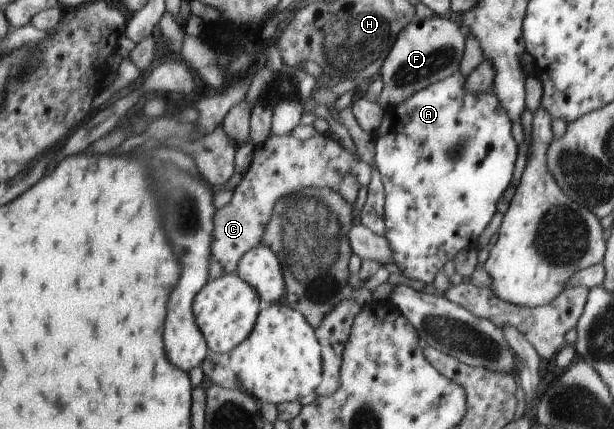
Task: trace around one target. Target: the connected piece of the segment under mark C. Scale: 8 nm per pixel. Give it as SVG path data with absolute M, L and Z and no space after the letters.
M292 133L285 136L270 135L255 150L253 162L245 172L229 204L225 204L215 212L208 280L235 273L243 254L261 243L273 214L273 206L281 198L311 186L337 190L347 174L355 174L360 186L367 187L371 182L371 173L372 168L367 163L357 160L353 152L342 148L339 142L333 140L327 133L307 140L299 140Z

